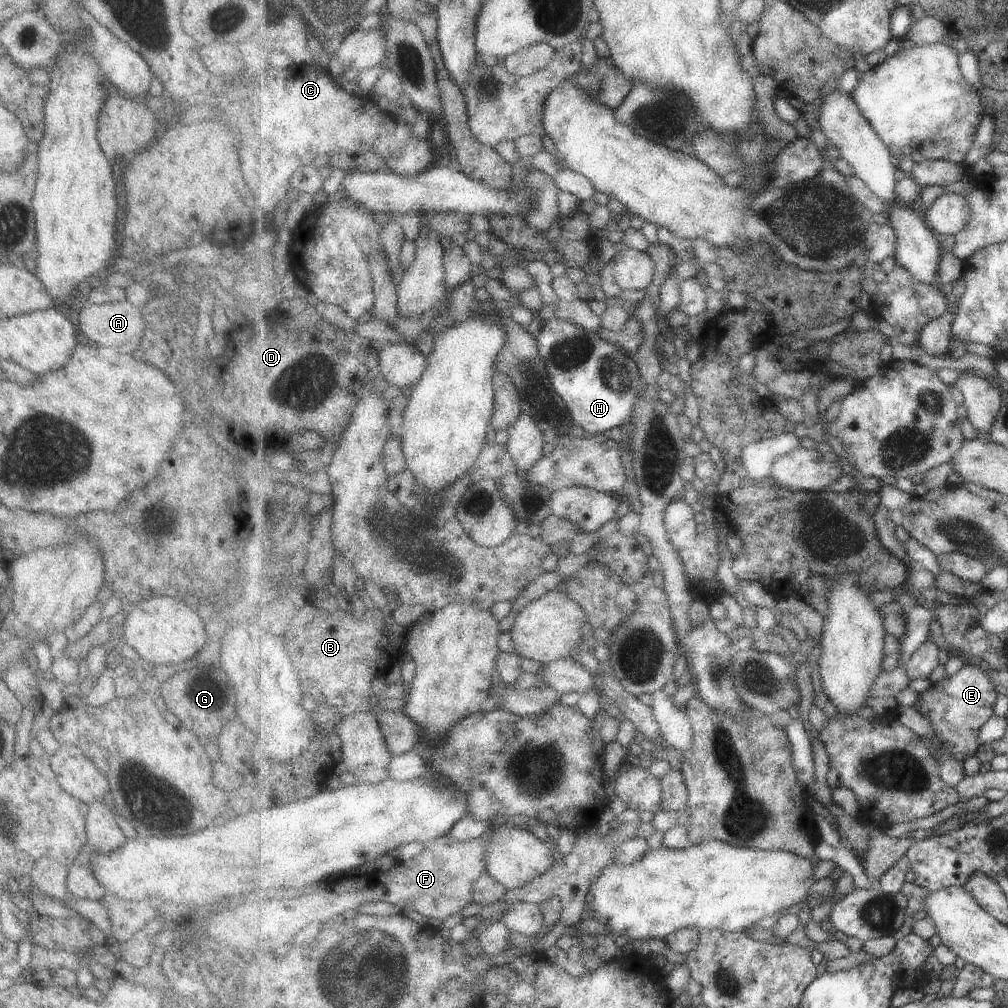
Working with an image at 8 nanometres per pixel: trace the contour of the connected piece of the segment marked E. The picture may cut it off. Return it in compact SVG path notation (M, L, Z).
M965 663L954 675L945 675L920 696L920 705L916 710L929 719L936 731L934 740L924 739L929 744L938 763L949 754L953 759L964 764L964 760L975 757L982 745L980 742L981 726L993 716L993 706L997 706L997 687L989 675L977 665Z

